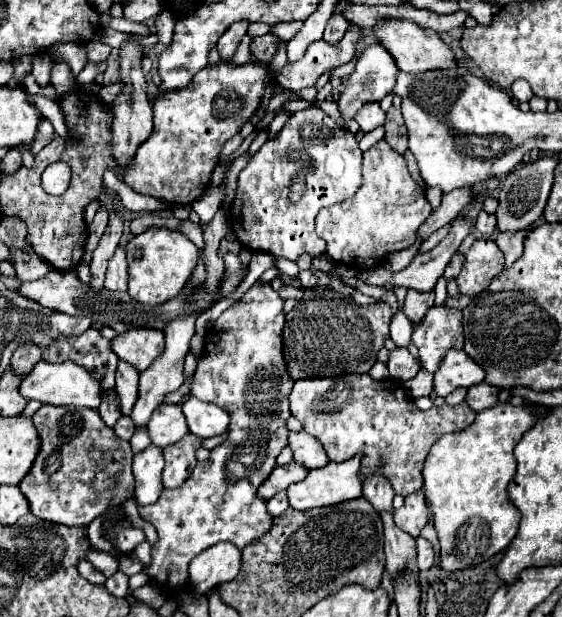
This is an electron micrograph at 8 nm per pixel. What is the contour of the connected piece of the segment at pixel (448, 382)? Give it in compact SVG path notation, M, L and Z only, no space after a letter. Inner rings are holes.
M449 350L433 376L433 392L437 396L447 396L459 386L469 388L483 382L485 372L465 354L465 350Z

